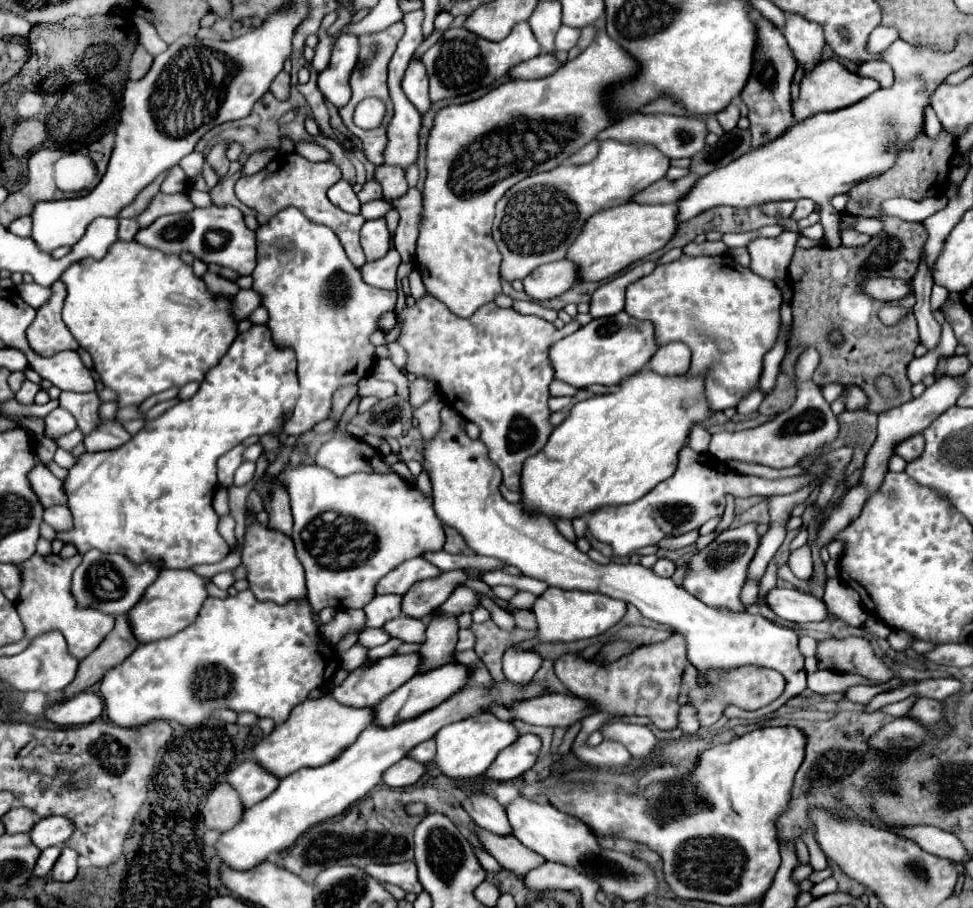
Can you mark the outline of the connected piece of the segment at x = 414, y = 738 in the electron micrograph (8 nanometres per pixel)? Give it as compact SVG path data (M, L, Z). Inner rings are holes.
M497 682L495 692L483 692L481 688L475 688L469 684L467 692L457 692L441 706L413 720L405 720L403 724L397 724L391 728L375 728L375 726L365 728L359 734L357 742L351 744L339 758L335 758L325 766L301 768L291 776L285 776L279 788L267 800L255 804L253 808L247 808L239 824L229 832L221 834L215 844L221 864L227 864L229 868L235 868L235 870L255 868L257 864L265 862L269 854L287 850L313 824L319 824L323 820L329 820L341 814L355 800L363 798L371 788L375 788L381 782L381 774L389 766L399 762L419 742L433 738L435 732L441 730L443 726L475 716L475 708L487 710L493 700L507 706L511 700L527 700L539 694L543 694L543 688L539 684L515 686L511 682Z

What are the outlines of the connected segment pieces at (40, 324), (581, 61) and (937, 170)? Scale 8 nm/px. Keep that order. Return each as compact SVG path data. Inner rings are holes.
M57 280L51 286L51 298L37 308L37 316L27 328L29 346L43 356L51 356L59 350L77 350L77 342L69 328L61 320L61 306L65 300L65 286Z
M597 20L591 26L595 28L595 40L591 46L575 60L559 66L551 76L535 80L507 80L477 100L441 108L433 118L425 150L427 180L423 188L423 222L417 238L415 262L419 264L417 268L427 292L439 298L457 316L471 316L479 306L491 302L501 292L501 254L491 238L497 200L519 180L563 164L567 156L583 148L597 132L605 130L615 120L615 116L603 106L603 92L611 84L623 82L635 74L635 62L615 40L607 36L603 20Z
M945 128L935 136L929 138L925 132L919 132L915 136L913 142L909 142L903 150L899 150L897 160L893 164L893 168L889 168L887 172L863 180L859 184L855 184L847 194L849 194L849 202L845 212L847 214L855 214L855 216L879 216L879 206L881 202L885 202L887 198L895 198L895 196L905 196L911 200L923 200L927 196L943 196L945 188L947 188L947 178L949 178L949 170L951 170L951 158L955 154L955 142L957 138L953 134L949 134ZM861 196L869 196L871 204L867 208L859 208L857 200Z

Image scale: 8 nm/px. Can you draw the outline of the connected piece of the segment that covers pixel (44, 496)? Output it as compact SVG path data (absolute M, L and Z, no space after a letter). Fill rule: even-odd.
M37 464L31 470L29 480L31 480L31 486L35 488L35 494L39 496L41 504L45 508L55 506L55 504L63 504L63 506L67 504L67 494L65 494L63 482L59 478L55 478L47 466Z

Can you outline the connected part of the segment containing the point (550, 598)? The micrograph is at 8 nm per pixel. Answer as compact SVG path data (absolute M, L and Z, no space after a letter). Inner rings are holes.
M547 588L541 596L537 596L533 604L533 612L539 624L539 638L545 642L577 642L599 636L615 626L625 614L625 602L615 600L595 592L579 592L579 590L559 590Z

